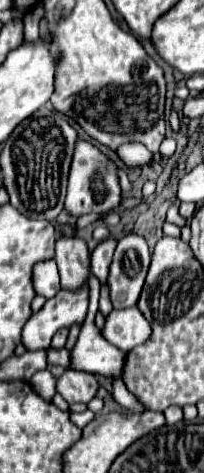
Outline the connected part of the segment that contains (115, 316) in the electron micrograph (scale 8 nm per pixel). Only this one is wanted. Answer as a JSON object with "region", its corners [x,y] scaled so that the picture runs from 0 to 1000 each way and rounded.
{"region":[[[667,647],[647,651],[598,651],[598,655],[549,655],[520,668],[510,693],[490,698],[500,715],[569,736],[637,744],[657,732],[696,727],[735,710],[735,689],[696,672],[686,655]]]}

